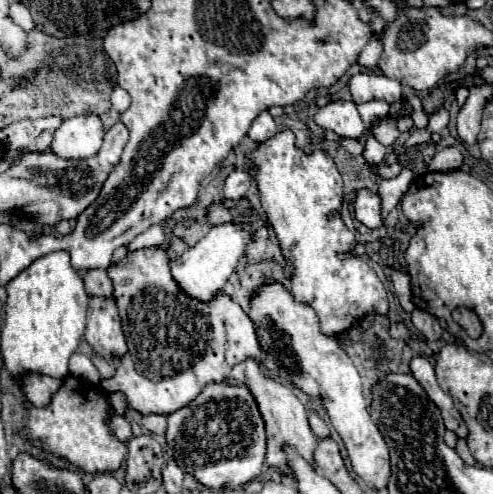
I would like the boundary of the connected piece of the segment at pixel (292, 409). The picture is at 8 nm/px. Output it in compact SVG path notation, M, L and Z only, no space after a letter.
M248 358L240 364L236 364L230 372L230 378L246 384L252 393L256 402L258 402L258 408L260 408L260 414L264 418L264 424L266 424L266 434L268 434L268 452L266 452L266 462L280 470L280 472L286 472L290 474L290 468L284 460L284 452L282 452L282 444L288 444L288 446L294 446L310 464L314 464L312 460L312 452L316 448L316 436L312 434L310 426L308 426L308 420L306 420L306 408L304 404L296 398L296 394L286 386L282 384L280 380L274 380L270 378L264 372L262 364L258 364L254 358Z

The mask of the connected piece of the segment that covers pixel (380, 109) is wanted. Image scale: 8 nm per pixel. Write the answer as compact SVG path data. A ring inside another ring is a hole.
M370 100L370 102L366 102L366 104L360 104L358 106L358 112L360 112L360 116L362 116L362 120L370 126L370 122L374 120L374 118L378 118L378 116L388 116L388 102L384 102L384 100Z

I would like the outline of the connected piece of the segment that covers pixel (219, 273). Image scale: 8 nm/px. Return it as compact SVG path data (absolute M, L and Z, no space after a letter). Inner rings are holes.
M244 224L214 226L196 246L188 248L180 258L170 262L172 278L184 290L184 294L188 294L190 298L200 300L200 302L210 302L214 296L224 292L224 286L226 286L230 274L234 272L240 256L244 254L244 248L250 242L250 238L252 238L252 232Z

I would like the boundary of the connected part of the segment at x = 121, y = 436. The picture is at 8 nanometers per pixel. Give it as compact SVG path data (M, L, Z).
M112 416L112 432L116 432L116 438L124 442L132 438L132 428L124 416Z

